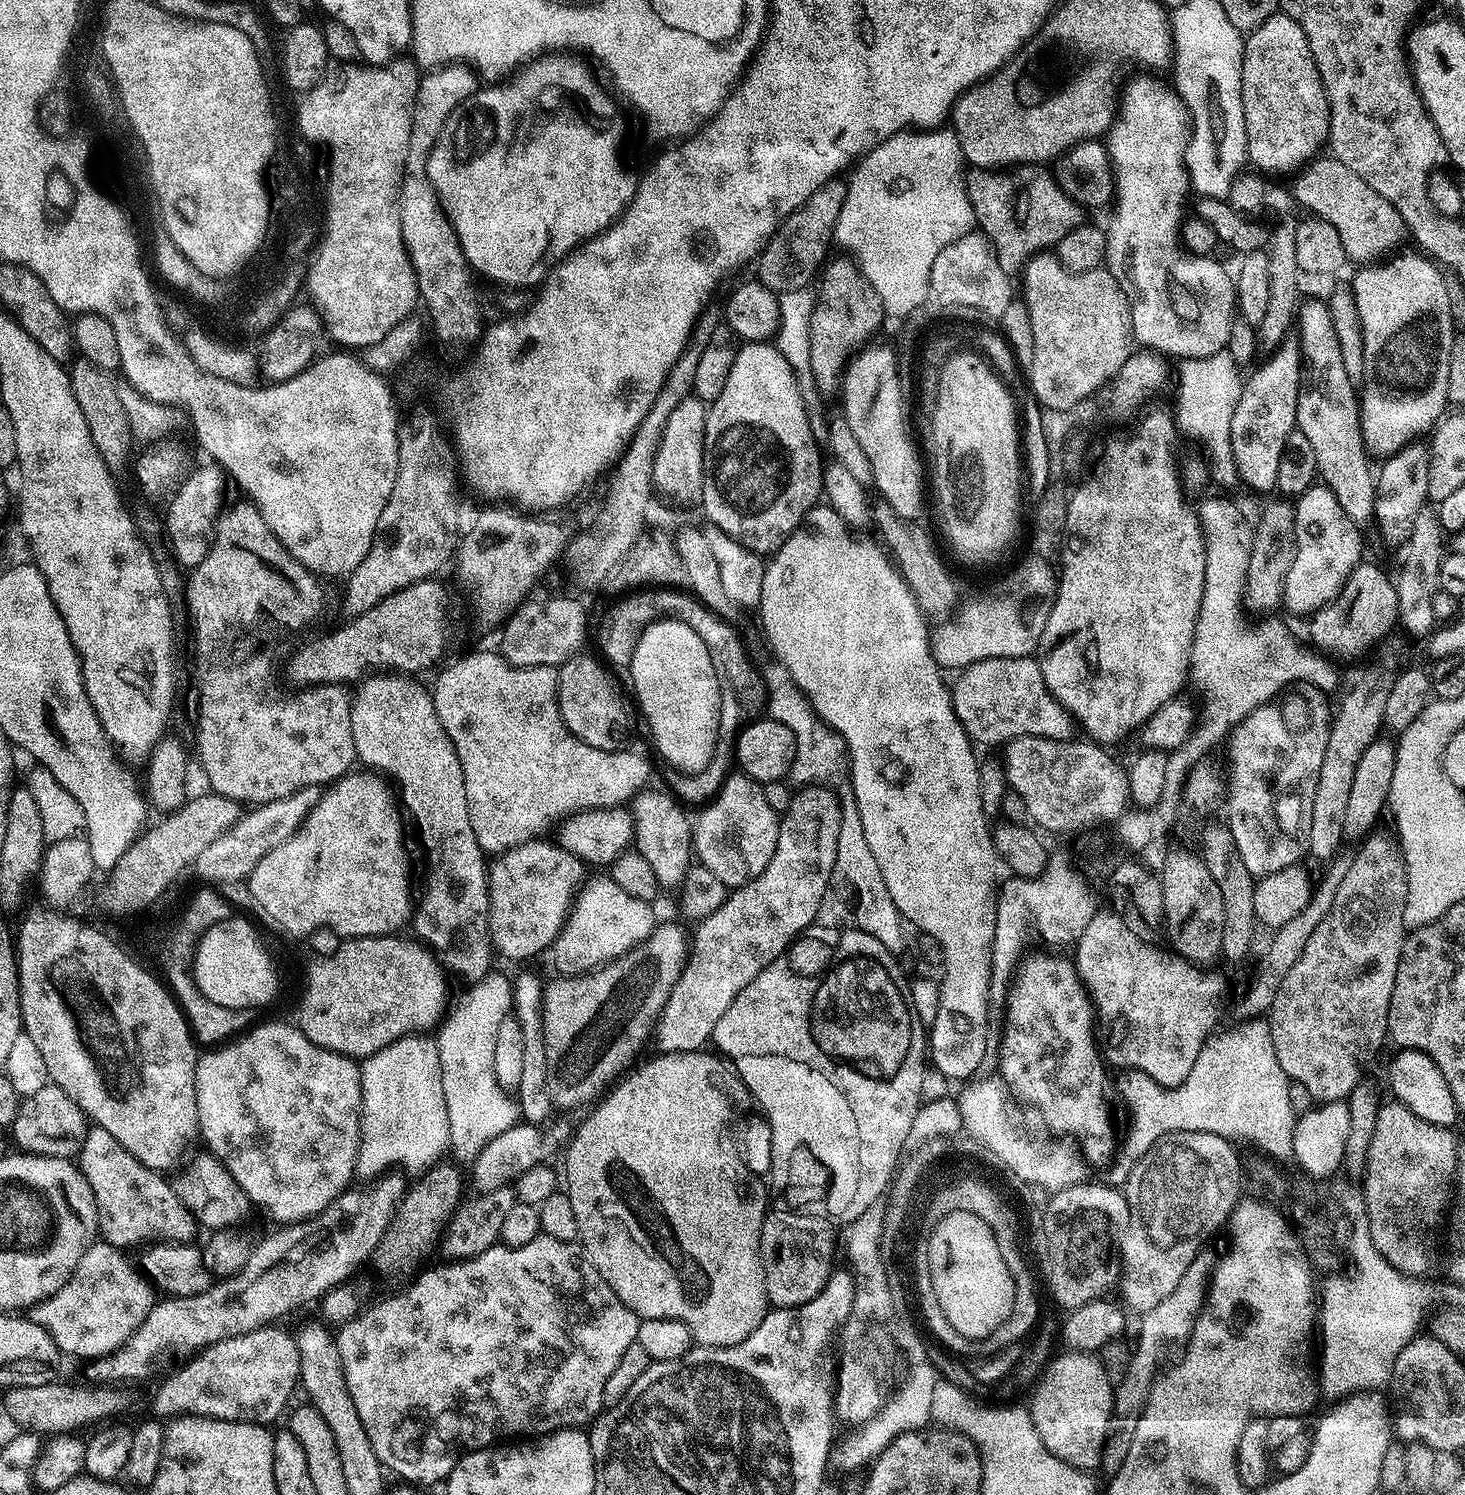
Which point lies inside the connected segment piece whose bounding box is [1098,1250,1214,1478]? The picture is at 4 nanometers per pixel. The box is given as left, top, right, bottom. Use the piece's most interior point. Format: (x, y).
(1172, 1319)

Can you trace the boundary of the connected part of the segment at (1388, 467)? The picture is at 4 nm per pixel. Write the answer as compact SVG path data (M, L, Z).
M1413 442L1400 452L1387 457L1375 477L1376 501L1373 504L1374 524L1388 544L1399 546L1410 538L1414 518L1426 507L1428 500L1428 449L1423 443Z

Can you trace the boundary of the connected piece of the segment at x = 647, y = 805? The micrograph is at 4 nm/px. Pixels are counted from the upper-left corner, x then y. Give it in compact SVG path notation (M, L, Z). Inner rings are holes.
M648 786L637 792L630 801L634 848L642 854L642 858L646 858L646 862L650 862L650 870L654 870L656 881L665 889L675 889L684 880L684 875L688 873L694 860L694 824L690 816L688 820L687 814L680 809L679 799L671 795L668 797L666 793L659 792L658 789L652 787Z

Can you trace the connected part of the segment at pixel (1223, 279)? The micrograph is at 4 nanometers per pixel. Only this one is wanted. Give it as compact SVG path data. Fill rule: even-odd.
M1136 76L1121 96L1119 93L1118 118L1113 119L1106 133L1107 158L1114 177L1114 204L1116 200L1116 217L1106 224L1106 270L1132 302L1132 334L1137 345L1168 358L1205 360L1228 347L1230 326L1237 315L1236 286L1233 273L1212 260L1216 258L1211 255L1185 254L1175 260L1182 251L1184 199L1190 196L1184 155L1191 136L1192 117L1171 83L1163 84L1152 76Z

